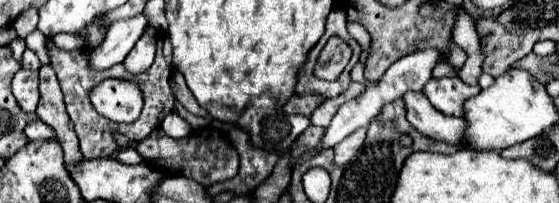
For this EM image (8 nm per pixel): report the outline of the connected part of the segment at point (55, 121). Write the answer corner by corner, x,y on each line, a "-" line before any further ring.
51,65
41,67
39,81
41,81
39,83
41,101
37,105
37,117
55,131
55,135
65,151
65,163
75,165
75,163
83,161
83,153
79,149
79,139
75,135
73,121
69,119
69,115
65,111
63,93
61,93
57,75

